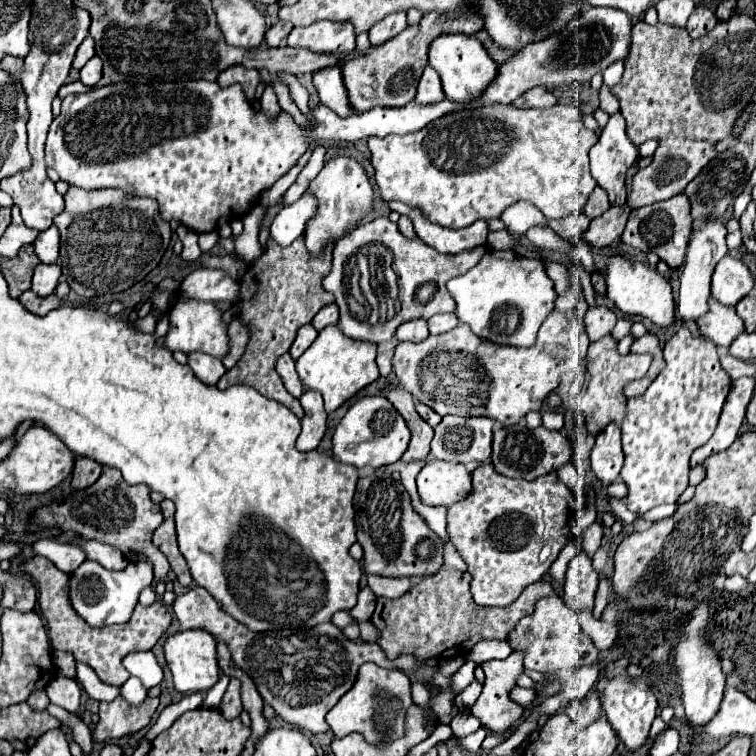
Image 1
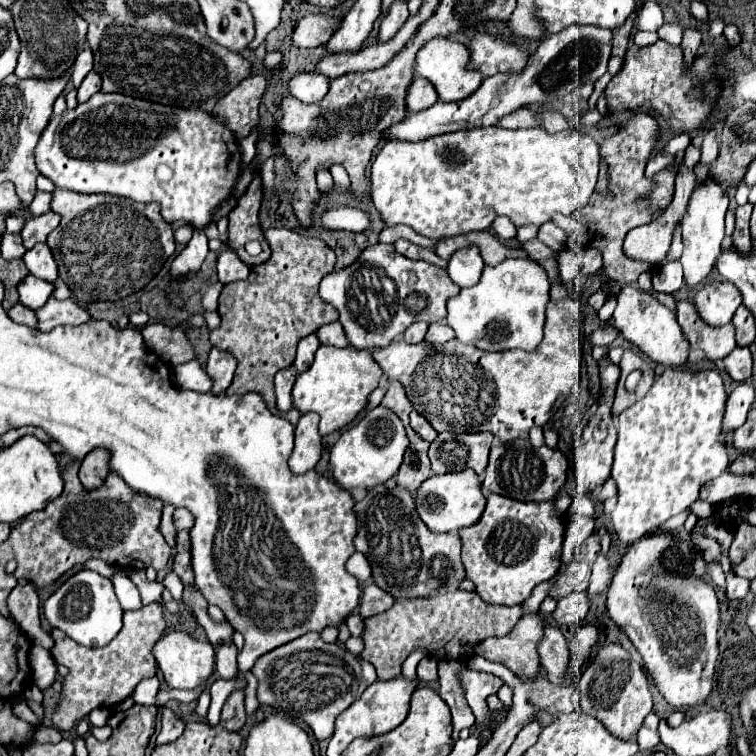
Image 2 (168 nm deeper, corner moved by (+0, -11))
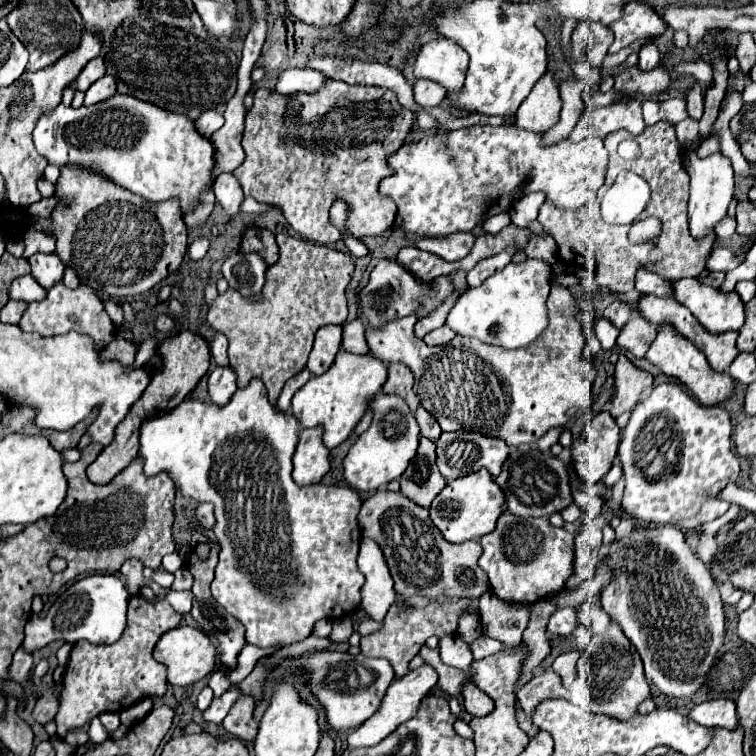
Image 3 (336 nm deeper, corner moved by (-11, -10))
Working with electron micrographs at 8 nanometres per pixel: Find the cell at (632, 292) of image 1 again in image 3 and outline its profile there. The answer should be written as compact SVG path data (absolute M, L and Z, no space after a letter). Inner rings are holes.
M670 322L658 326L658 334L656 334L656 338L652 340L652 344L650 344L648 352L646 352L646 360L652 362L654 366L658 366L666 376L674 376L682 384L686 384L694 392L694 396L700 402L704 402L706 406L720 404L720 402L724 402L726 398L732 396L734 382L730 380L730 376L720 374L714 368L710 368L706 356L702 354L702 350L692 340L682 336L674 326L670 326Z

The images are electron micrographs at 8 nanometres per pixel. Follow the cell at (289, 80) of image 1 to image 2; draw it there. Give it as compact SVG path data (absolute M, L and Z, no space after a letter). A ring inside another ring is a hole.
M333 165L329 172L331 173L334 185L338 190L344 191L350 187L349 176L341 165Z

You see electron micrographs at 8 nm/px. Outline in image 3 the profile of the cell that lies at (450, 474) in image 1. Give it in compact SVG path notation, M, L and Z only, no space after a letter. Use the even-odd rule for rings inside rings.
M482 468L464 478L446 482L444 490L436 496L436 500L430 506L430 518L448 542L460 544L464 540L480 538L480 536L492 532L498 516L502 514L502 504L504 504L504 494L496 486L490 472Z

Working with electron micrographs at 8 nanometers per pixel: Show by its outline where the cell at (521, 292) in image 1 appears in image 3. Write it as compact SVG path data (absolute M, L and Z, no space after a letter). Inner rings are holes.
M538 258L522 264L508 264L478 288L468 288L452 306L446 324L460 336L478 338L484 344L496 344L508 350L528 348L548 328L548 294L552 266Z

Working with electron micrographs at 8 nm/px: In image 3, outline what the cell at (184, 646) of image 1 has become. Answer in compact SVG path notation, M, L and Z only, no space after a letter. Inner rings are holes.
M178 626L178 628L168 630L160 638L160 642L154 648L154 658L168 668L168 682L172 686L188 688L192 684L200 682L204 676L208 676L208 674L214 672L214 666L216 666L216 646L198 628Z

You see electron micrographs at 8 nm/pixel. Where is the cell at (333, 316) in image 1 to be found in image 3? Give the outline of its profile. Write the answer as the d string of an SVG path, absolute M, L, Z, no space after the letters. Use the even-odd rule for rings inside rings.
M360 318L344 324L344 332L342 332L342 350L346 352L354 352L354 354L366 354L368 352L368 344L364 338L364 324Z

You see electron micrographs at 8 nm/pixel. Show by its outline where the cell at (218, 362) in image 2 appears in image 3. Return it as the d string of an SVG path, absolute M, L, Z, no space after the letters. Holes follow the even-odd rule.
M216 366L208 378L208 392L214 404L224 406L236 392L236 372L230 366Z

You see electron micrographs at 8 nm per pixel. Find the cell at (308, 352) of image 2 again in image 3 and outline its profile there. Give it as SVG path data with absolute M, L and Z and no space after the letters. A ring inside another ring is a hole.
M322 326L316 332L314 348L310 352L306 368L316 376L324 374L330 368L330 364L334 362L340 342L342 342L342 326Z

